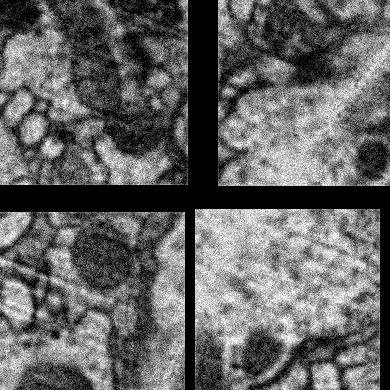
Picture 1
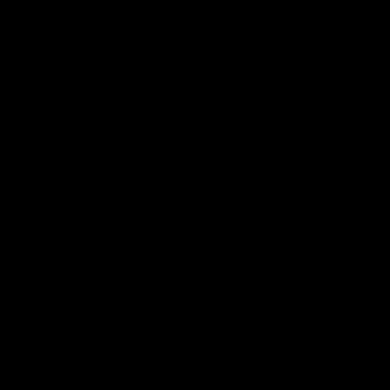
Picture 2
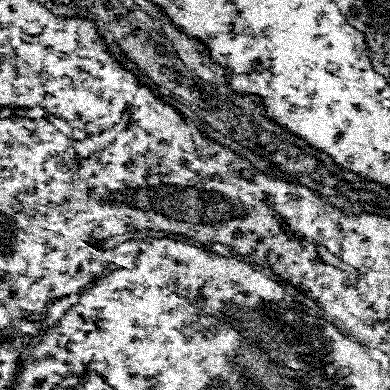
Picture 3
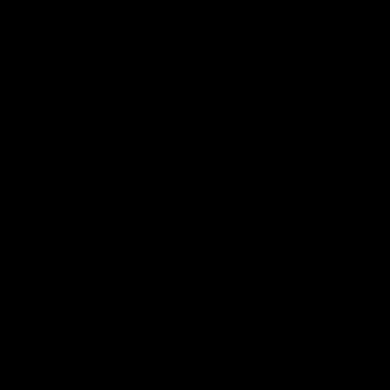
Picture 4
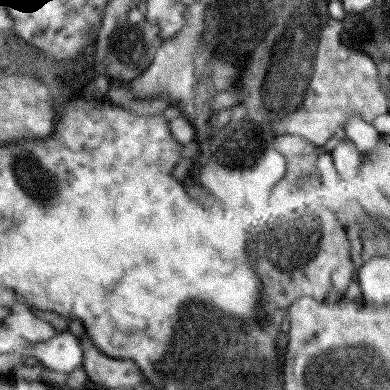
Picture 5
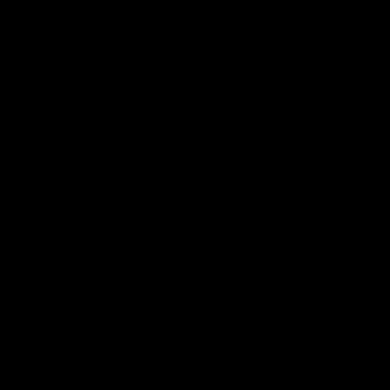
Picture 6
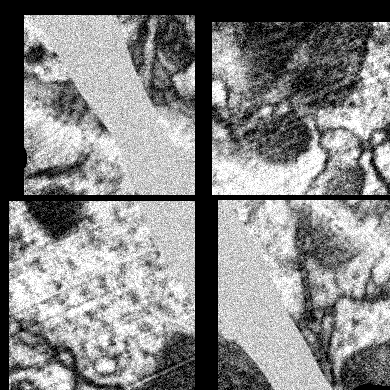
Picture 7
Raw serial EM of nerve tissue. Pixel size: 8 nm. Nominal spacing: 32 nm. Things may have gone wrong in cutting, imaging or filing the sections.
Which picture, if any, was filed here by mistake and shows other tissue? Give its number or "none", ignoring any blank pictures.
3

